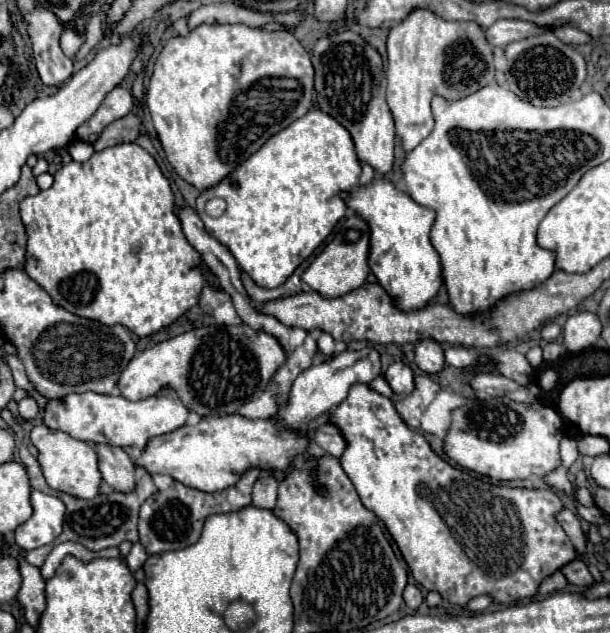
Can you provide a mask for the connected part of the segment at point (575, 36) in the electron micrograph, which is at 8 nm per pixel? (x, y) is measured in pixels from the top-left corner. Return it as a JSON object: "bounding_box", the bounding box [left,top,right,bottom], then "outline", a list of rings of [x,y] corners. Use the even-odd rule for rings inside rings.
{"bounding_box":[553,26,591,44],"outline":[[[559,26],[559,28],[555,28],[553,32],[555,32],[555,36],[559,36],[559,40],[563,40],[565,44],[585,44],[585,42],[591,40],[585,32],[579,32],[577,28],[571,28],[571,26]]]}

